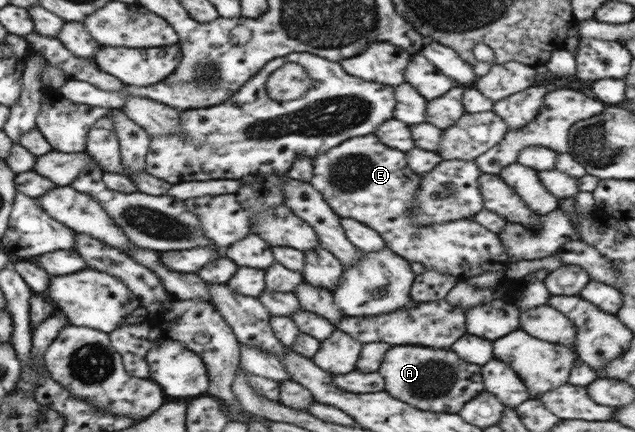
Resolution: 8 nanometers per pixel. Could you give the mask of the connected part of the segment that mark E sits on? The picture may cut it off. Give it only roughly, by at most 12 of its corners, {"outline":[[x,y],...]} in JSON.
{"outline":[[374,133],[314,157],[310,184],[409,263],[505,272],[471,218],[415,225],[420,176]]}

